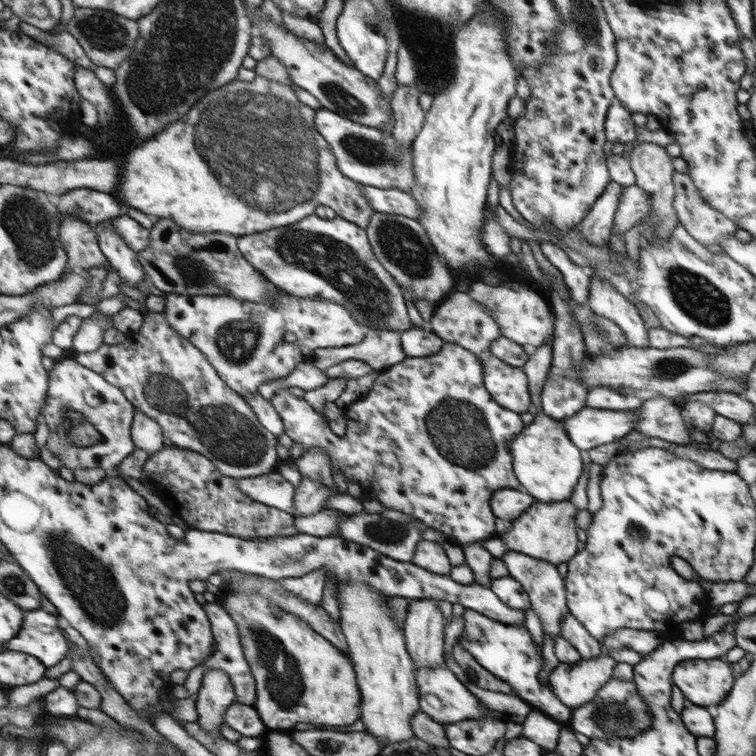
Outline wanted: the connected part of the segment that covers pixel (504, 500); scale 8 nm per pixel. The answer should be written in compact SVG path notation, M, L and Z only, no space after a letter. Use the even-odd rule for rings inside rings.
M502 488L492 496L493 512L498 518L510 522L535 503L534 497L522 489Z

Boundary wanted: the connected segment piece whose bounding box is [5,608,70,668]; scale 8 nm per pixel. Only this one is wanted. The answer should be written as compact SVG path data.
M44 608L28 611L22 632L5 648L28 652L54 668L70 654L70 642L60 626L60 617Z

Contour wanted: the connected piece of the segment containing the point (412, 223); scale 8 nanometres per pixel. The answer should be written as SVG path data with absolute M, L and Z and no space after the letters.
M376 212L368 223L368 231L372 250L378 258L378 262L390 272L401 288L412 292L414 301L428 300L437 302L448 296L456 284L444 259L436 253L426 229L418 220L399 214L386 214Z

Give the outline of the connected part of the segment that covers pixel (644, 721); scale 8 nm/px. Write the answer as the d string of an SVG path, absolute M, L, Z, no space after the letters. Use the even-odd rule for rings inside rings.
M613 678L603 687L597 698L592 699L589 703L578 708L573 708L572 720L567 724L573 732L580 732L584 736L592 739L608 739L608 738L632 738L640 732L652 727L652 713L648 711L648 703L640 697L635 682L627 682L626 680L617 680Z

